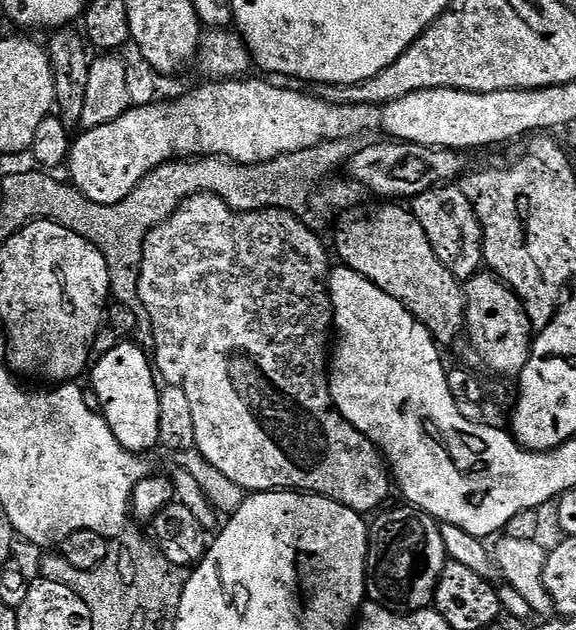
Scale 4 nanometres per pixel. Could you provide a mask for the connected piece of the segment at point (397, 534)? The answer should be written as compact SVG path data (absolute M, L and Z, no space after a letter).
M410 512L411 514L407 514L404 518L399 518L396 522L387 522L384 526L374 527L373 530L373 538L374 541L370 543L369 549L367 551L367 565L370 567L371 571L369 574L369 594L376 603L386 604L391 608L406 608L408 611L414 612L416 610L421 610L427 607L430 607L432 603L435 601L435 589L437 588L437 584L439 583L439 577L441 576L441 572L446 568L447 563L449 561L448 555L446 552L445 541L442 539L442 529L440 523L436 522L435 519L430 518L429 515L424 514L422 512Z

